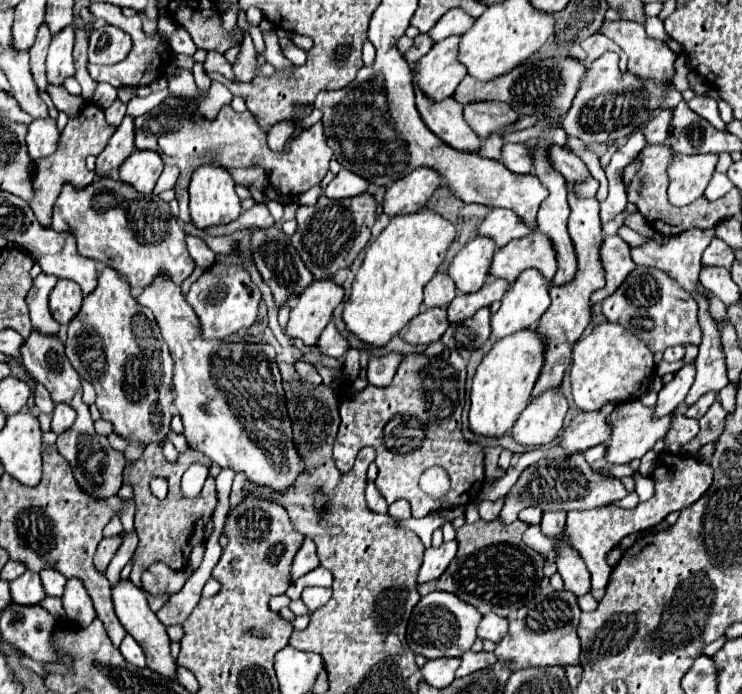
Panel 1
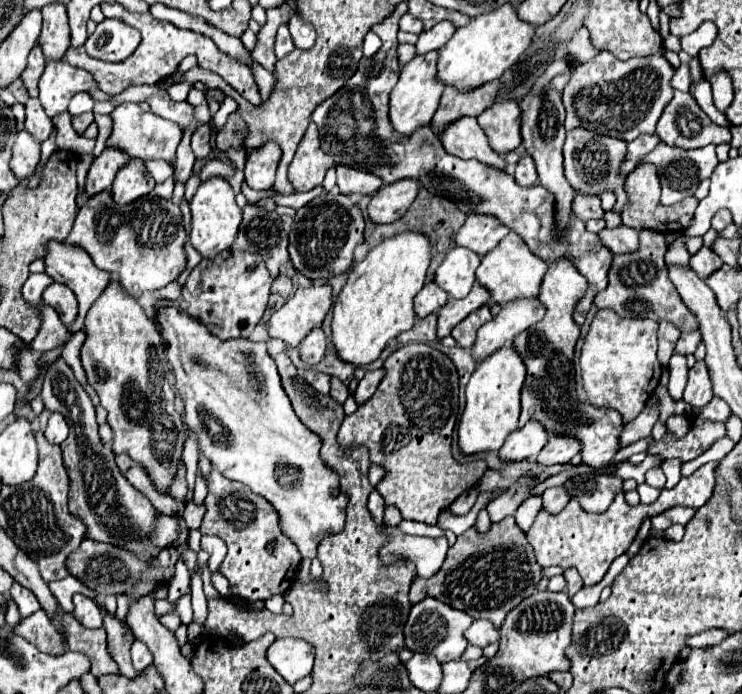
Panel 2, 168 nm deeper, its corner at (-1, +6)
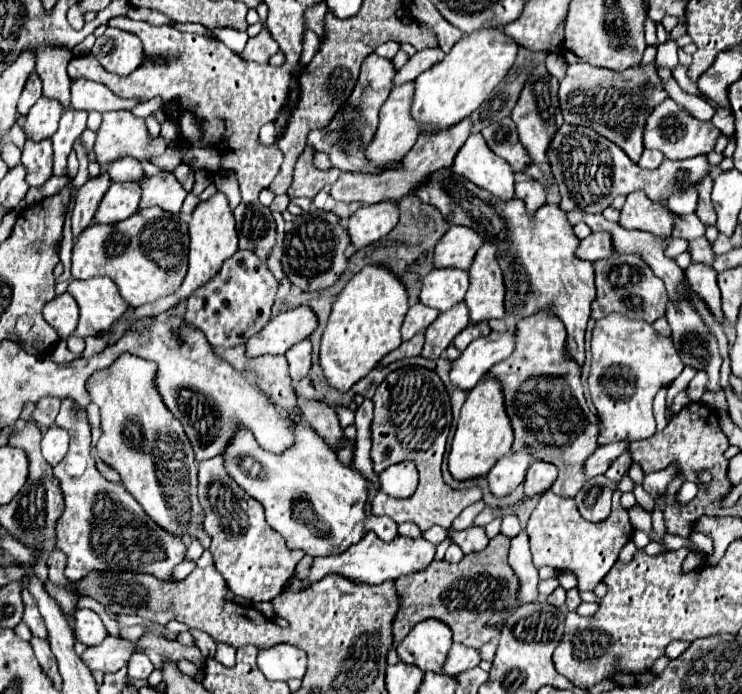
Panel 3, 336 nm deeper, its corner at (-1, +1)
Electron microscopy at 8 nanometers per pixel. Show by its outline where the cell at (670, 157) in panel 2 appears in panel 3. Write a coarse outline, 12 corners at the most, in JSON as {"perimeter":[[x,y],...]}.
{"perimeter":[[562,124],[548,162],[564,212],[602,212],[618,194],[654,202],[694,188],[706,156],[632,164],[588,126]]}

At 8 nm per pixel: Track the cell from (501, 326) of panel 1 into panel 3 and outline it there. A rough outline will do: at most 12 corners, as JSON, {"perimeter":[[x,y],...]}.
{"perimeter":[[514,330],[472,342],[452,362],[452,386],[474,388],[510,356]]}

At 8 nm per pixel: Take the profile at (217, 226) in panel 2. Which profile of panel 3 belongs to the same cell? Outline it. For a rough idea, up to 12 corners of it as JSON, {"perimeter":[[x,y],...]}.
{"perimeter":[[224,194],[200,202],[188,222],[182,286],[134,310],[111,330],[116,343],[140,318],[186,302],[236,254],[238,236]]}

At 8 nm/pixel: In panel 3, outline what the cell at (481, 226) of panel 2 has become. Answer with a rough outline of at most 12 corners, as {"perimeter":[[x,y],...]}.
{"perimeter":[[450,226],[434,248],[434,268],[468,270],[482,238]]}

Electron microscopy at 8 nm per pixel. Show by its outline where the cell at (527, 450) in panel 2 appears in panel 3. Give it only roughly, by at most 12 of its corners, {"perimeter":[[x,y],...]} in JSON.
{"perimeter":[[526,450],[500,458],[486,476],[496,498],[524,482]]}

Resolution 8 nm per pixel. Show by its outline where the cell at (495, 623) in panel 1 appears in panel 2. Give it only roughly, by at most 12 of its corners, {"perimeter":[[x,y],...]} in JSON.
{"perimeter":[[476,619],[466,629],[468,643],[486,647],[500,631],[490,621]]}

